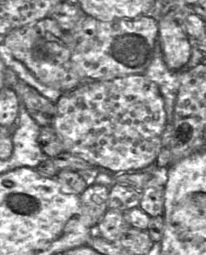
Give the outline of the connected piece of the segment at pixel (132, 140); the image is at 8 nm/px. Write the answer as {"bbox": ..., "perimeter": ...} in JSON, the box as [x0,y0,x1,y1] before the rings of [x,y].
{"bbox":[52,73,166,172],"perimeter":[[[143,73],[120,76],[112,80],[85,80],[72,90],[65,91],[55,103],[55,108],[52,127],[62,142],[64,152],[114,172],[143,170],[154,164],[166,126],[166,113],[157,84]]]}

